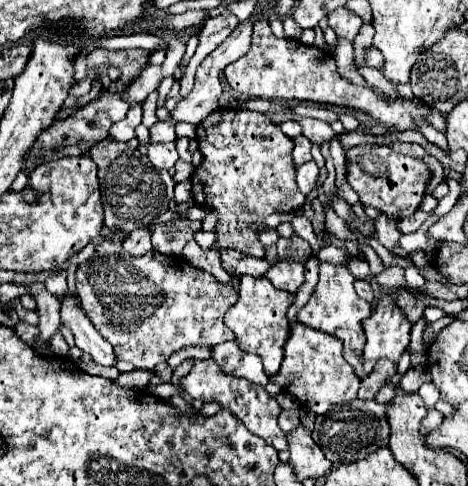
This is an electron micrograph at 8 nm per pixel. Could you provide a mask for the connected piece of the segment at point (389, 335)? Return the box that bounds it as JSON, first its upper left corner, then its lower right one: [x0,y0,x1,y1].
[362,293,412,363]

